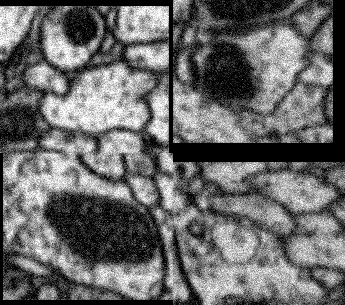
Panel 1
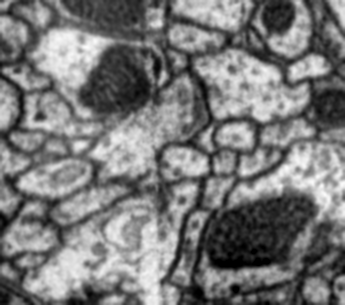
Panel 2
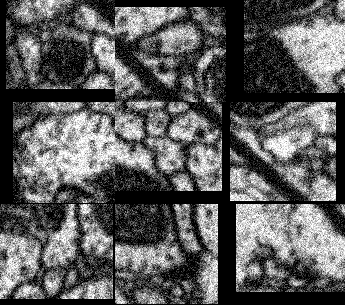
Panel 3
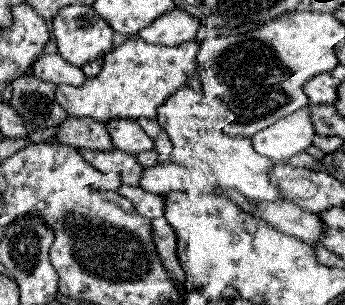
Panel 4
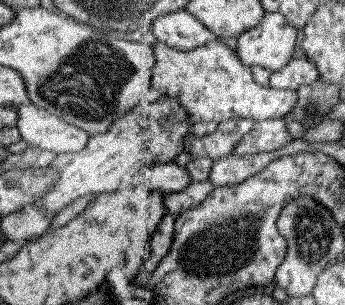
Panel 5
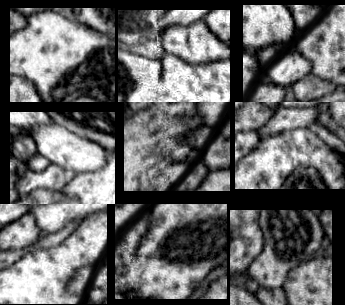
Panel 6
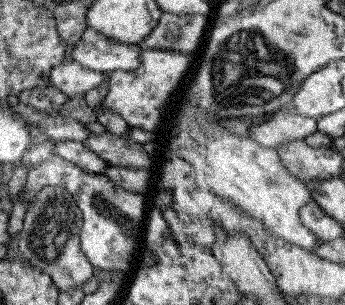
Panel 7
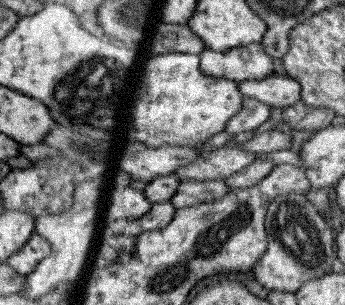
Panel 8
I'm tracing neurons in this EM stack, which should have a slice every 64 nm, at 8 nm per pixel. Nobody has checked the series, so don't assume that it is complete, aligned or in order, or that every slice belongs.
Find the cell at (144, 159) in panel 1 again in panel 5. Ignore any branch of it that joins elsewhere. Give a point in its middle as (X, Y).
(199, 169)

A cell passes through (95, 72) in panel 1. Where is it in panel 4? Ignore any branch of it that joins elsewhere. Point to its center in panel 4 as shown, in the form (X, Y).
(136, 77)

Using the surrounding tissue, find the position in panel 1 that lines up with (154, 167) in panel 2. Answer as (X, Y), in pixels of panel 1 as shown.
(208, 181)

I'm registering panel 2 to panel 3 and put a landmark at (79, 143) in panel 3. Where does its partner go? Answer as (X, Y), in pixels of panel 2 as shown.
(315, 171)

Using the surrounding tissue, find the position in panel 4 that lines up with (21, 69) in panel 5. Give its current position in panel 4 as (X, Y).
(314, 74)

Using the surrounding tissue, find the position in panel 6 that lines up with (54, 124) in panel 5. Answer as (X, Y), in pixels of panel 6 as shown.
(73, 139)

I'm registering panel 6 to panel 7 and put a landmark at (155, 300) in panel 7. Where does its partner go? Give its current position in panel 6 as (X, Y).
(161, 293)

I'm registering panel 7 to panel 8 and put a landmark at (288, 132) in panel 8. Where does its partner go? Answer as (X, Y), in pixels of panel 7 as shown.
(63, 117)

